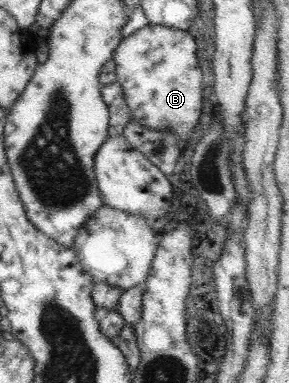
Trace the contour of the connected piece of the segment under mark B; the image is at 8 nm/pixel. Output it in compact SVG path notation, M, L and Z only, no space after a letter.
M148 24L130 34L120 42L114 54L117 83L123 88L126 104L132 120L147 126L169 130L184 144L184 153L189 151L194 127L198 124L202 110L202 70L198 64L197 45L188 31L162 25Z

